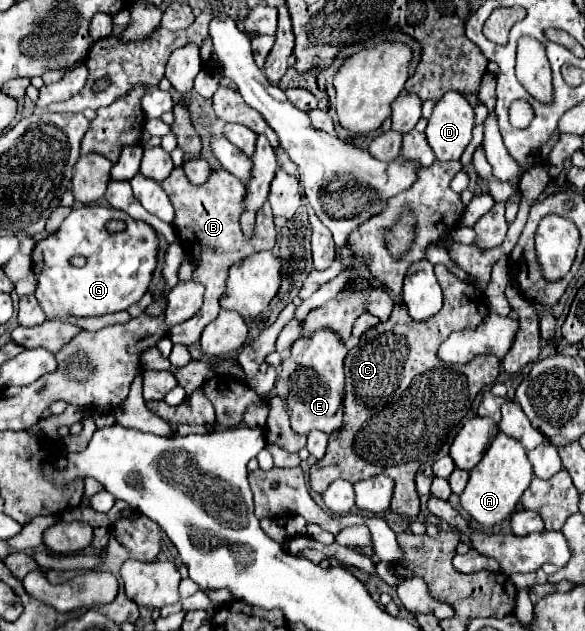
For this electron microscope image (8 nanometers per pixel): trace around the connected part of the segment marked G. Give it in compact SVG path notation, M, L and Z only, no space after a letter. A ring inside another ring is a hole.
M78 206L70 212L70 216L64 218L58 232L50 234L34 246L32 258L36 258L34 272L38 274L34 296L36 300L40 300L40 308L44 308L48 320L70 316L104 316L128 310L128 306L138 302L148 290L152 272L156 268L156 250L156 232L148 224L136 222L126 212L112 206ZM110 220L126 222L126 230L110 234L106 230L106 224ZM74 254L86 256L86 266L74 266L70 262Z

